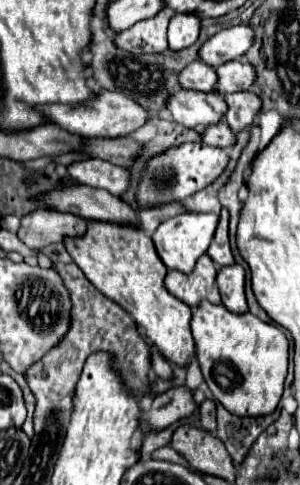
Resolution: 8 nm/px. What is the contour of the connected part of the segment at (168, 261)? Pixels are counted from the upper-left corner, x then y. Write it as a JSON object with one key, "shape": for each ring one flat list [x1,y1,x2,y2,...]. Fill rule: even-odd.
{"shape":[[184,212,184,214,178,214,174,218,164,220,158,226,158,230,154,232,154,236,152,236,156,252,158,252,160,260,164,262,164,266,170,268,170,270,178,270,178,272,188,274,194,268,194,264,200,258,200,254,204,254,208,250,210,240,214,238,216,224,218,224,218,214]]}

